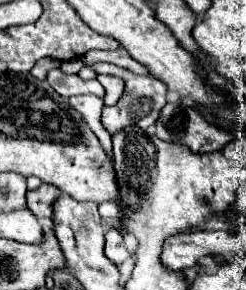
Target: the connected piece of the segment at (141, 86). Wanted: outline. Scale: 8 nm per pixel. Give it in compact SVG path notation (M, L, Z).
M94 63L90 65L90 69L94 69L96 73L110 73L114 77L124 79L124 95L122 99L114 105L114 107L104 107L102 109L102 125L104 129L114 135L116 131L122 131L128 125L136 125L142 131L146 131L148 127L152 127L160 115L160 109L166 105L166 85L154 77L144 77L144 75L134 75L128 69L122 69L118 65L112 63Z

